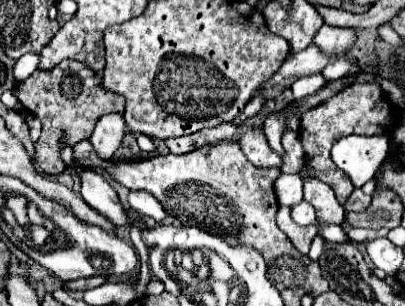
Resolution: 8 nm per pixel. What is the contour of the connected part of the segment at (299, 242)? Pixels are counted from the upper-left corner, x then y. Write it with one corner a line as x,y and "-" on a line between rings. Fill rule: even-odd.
280,207
278,209
278,225
280,229
288,235
288,239
294,243
294,247
300,253
308,253
310,251
310,243
316,235
316,225
308,225
308,227
300,227
294,223
294,219
290,217
290,209
288,207

